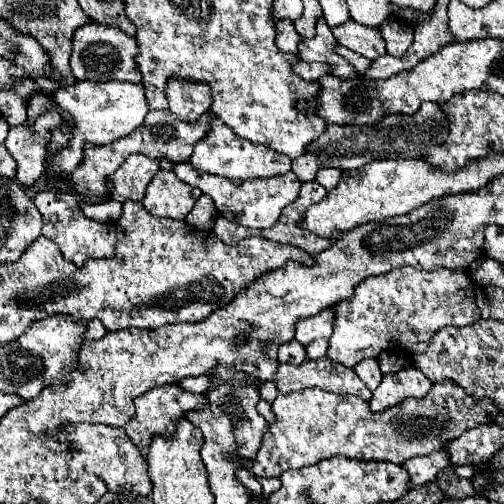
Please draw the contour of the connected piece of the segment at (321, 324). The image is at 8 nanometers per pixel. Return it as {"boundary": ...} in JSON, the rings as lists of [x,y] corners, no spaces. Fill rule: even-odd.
{"boundary":[[[330,308],[322,310],[316,316],[310,318],[300,318],[296,322],[296,334],[294,340],[298,340],[300,344],[310,344],[316,338],[330,338],[330,328],[332,328],[332,320],[330,320]]]}

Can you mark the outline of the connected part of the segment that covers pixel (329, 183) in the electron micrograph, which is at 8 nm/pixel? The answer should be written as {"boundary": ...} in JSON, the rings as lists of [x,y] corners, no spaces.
{"boundary":[[[322,168],[322,170],[318,170],[318,174],[316,174],[316,182],[322,184],[326,190],[330,190],[330,188],[334,188],[334,184],[338,184],[340,174],[342,174],[342,172],[336,170],[336,168]]]}

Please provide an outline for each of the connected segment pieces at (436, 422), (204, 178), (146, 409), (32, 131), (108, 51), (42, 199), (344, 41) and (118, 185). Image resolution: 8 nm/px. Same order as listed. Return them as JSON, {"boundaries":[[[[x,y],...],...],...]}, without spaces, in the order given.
{"boundaries":[[[[452,380],[436,382],[426,398],[404,400],[398,408],[388,408],[386,412],[372,412],[368,402],[358,396],[342,396],[318,388],[280,394],[272,402],[272,408],[276,408],[276,422],[264,434],[258,458],[244,462],[244,468],[256,476],[280,476],[290,468],[310,466],[332,456],[402,464],[408,458],[438,452],[464,430],[490,424],[498,416],[498,408],[492,402],[468,396]]],[[[182,162],[182,164],[176,164],[174,166],[174,174],[184,180],[186,184],[194,186],[194,188],[200,188],[204,194],[212,196],[218,212],[226,218],[226,220],[232,220],[236,224],[242,224],[246,228],[256,228],[256,230],[262,230],[262,228],[270,228],[282,208],[286,204],[290,204],[292,200],[296,200],[298,192],[300,192],[300,180],[292,174],[292,172],[286,172],[282,176],[274,176],[274,178],[258,178],[258,180],[228,180],[228,178],[222,178],[222,176],[214,176],[214,174],[206,174],[206,172],[198,172],[192,168],[190,162]]],[[[170,384],[170,386],[152,388],[150,392],[138,396],[134,404],[136,404],[136,416],[124,428],[136,448],[148,448],[154,436],[172,436],[176,432],[176,424],[186,416],[186,412],[200,410],[204,404],[208,404],[208,398],[204,394],[182,390],[178,388],[178,384]]],[[[56,112],[42,114],[42,118],[36,120],[34,126],[14,126],[8,132],[8,138],[4,146],[18,162],[18,182],[26,188],[34,186],[40,176],[44,174],[44,160],[46,160],[46,144],[48,144],[48,132],[60,122],[60,116]]],[[[88,22],[88,24],[80,26],[72,36],[70,68],[72,68],[72,74],[76,76],[76,80],[142,82],[142,78],[138,74],[138,66],[134,64],[134,52],[136,50],[138,50],[136,40],[130,36],[122,36],[122,32],[118,32],[118,28]]],[[[38,192],[34,198],[36,208],[40,210],[42,218],[44,218],[44,226],[42,226],[42,236],[46,236],[48,240],[52,240],[62,256],[76,264],[78,268],[82,264],[86,264],[86,260],[94,258],[94,260],[102,260],[102,258],[114,258],[114,246],[116,246],[116,228],[114,222],[96,222],[84,216],[80,202],[76,202],[74,194],[66,194],[66,192]]],[[[348,20],[346,24],[340,24],[338,28],[334,28],[332,34],[340,46],[356,54],[362,54],[370,60],[376,60],[378,56],[386,54],[386,48],[384,48],[386,42],[380,34],[380,28],[362,26],[362,24],[356,24],[354,20]]],[[[130,154],[130,158],[114,172],[112,198],[118,202],[140,202],[144,198],[146,186],[160,170],[160,162],[150,160],[142,154]]]]}

